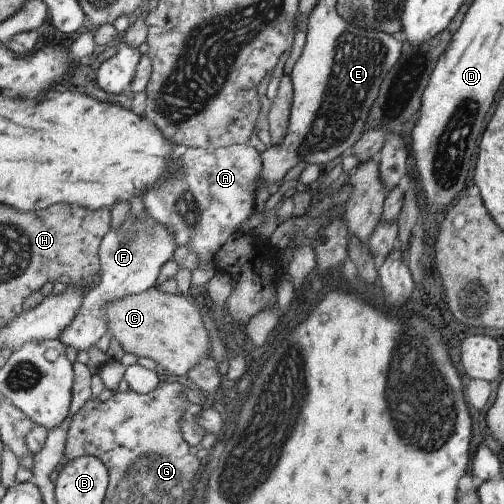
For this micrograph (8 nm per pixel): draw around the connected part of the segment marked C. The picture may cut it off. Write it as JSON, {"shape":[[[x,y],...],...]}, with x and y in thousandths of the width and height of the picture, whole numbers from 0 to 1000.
{"shape":[[[306,565],[286,579],[248,587],[236,597],[222,597],[210,613],[214,633],[214,663],[228,669],[248,700],[274,708],[292,708],[333,734],[341,750],[365,752],[381,728],[399,720],[403,706],[419,704],[419,679],[411,667],[411,651],[403,643],[395,605],[381,601],[371,585],[321,581]]]}

